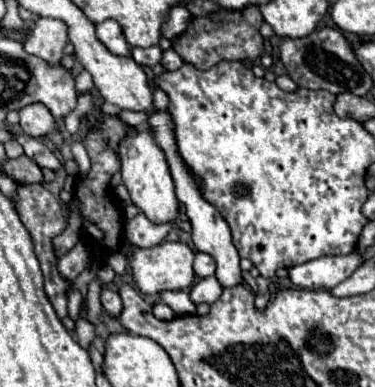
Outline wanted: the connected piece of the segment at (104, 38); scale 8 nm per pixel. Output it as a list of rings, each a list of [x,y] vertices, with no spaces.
[[[104,21],[104,23],[96,25],[96,35],[110,53],[130,55],[130,45],[126,43],[124,35],[120,33],[120,25],[116,25],[116,21]]]

